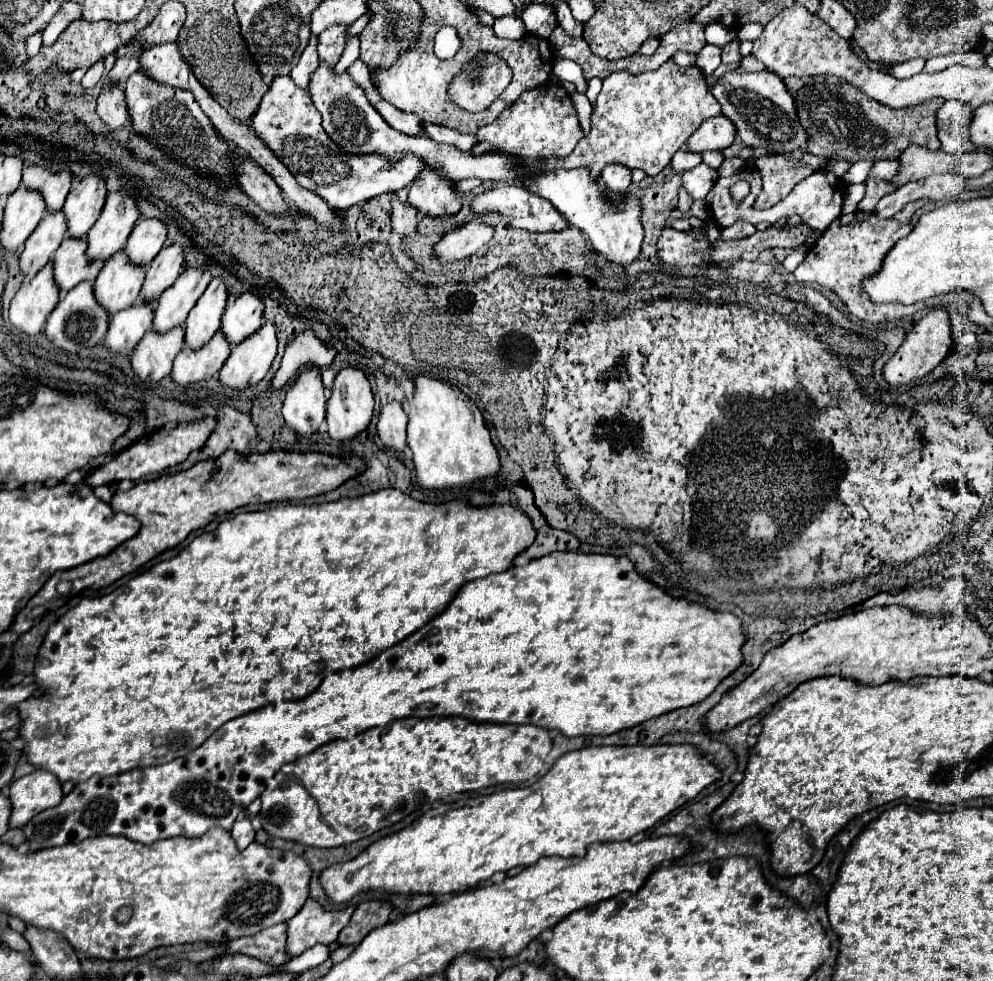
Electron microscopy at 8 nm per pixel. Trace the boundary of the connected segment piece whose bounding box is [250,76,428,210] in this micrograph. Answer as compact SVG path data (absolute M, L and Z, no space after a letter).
M290 76L274 78L258 112L250 118L250 126L288 166L298 184L310 192L316 192L332 208L346 210L374 196L398 192L408 186L424 168L428 168L420 156L412 156L410 152L398 158L378 154L356 156L340 152L340 148L336 148L330 136L322 130L320 122L320 114L316 112L308 92L304 88L298 88Z

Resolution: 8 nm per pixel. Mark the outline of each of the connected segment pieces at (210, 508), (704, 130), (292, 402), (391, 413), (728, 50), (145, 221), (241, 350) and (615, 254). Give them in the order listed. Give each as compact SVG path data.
M236 450L222 452L214 460L196 462L192 468L160 476L152 482L142 482L132 486L126 492L116 492L110 506L116 512L132 512L142 528L140 534L122 544L122 556L110 554L106 558L96 558L86 562L84 566L76 566L72 570L56 572L42 590L30 598L26 608L16 616L12 624L12 632L24 634L32 626L36 626L42 616L50 610L50 602L58 596L56 584L62 580L72 582L72 592L78 594L90 586L110 586L124 574L138 570L154 556L162 554L166 548L176 548L180 542L188 538L190 532L208 526L216 516L228 514L246 504L266 504L266 502L282 502L282 500L304 500L312 496L320 496L338 488L344 480L350 480L364 468L364 460L360 456L330 456L320 452L284 452L270 450L262 454L240 454Z
M716 116L700 124L700 128L688 138L686 148L690 152L724 150L732 146L734 138L736 138L736 126L726 116Z
M308 368L286 390L282 406L284 420L300 438L308 438L318 432L318 426L324 422L324 412L326 396L320 370Z
M388 402L378 416L378 436L386 448L402 452L406 446L406 412L400 402Z
M734 38L732 42L728 42L724 48L722 48L722 62L724 64L730 64L730 62L740 62L742 60L742 56L740 56L740 52L738 52L738 40Z
M140 218L128 238L126 252L134 264L150 264L166 242L166 224L158 218Z
M266 322L244 342L232 346L232 354L222 366L218 380L236 390L242 390L250 384L258 384L266 376L276 356L276 348L276 324Z
M588 168L540 170L534 174L524 174L522 184L530 192L550 200L566 216L570 224L584 230L584 236L590 240L592 248L602 258L606 258L606 262L626 266L638 258L640 244L644 238L644 230L640 224L640 214L642 214L640 200L636 198L624 198L620 202L608 200L598 180L592 180Z

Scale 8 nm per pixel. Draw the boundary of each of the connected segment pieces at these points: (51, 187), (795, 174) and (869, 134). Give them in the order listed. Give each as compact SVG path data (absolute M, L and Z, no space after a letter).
M24 164L22 184L26 188L38 190L44 196L44 202L50 212L56 212L64 206L72 180L74 176L70 170L50 170L38 164Z
M765 154L756 159L763 187L754 202L754 208L764 210L786 198L794 186L812 174L808 166L787 154Z
M826 82L806 84L794 94L794 98L800 124L804 130L808 130L808 146L806 146L808 154L822 156L826 160L858 162L858 160L896 160L912 144L926 146L930 150L940 148L940 140L936 136L936 112L944 102L940 98L928 100L926 104L918 104L916 108L892 110L864 96L864 92L860 92L854 86L826 84Z

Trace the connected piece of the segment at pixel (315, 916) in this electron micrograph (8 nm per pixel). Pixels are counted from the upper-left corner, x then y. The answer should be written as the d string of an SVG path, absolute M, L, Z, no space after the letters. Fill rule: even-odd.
M308 898L302 910L290 918L288 924L288 954L298 956L304 950L316 944L332 944L338 938L338 932L350 922L350 916L356 908L342 906L326 910L316 900Z

